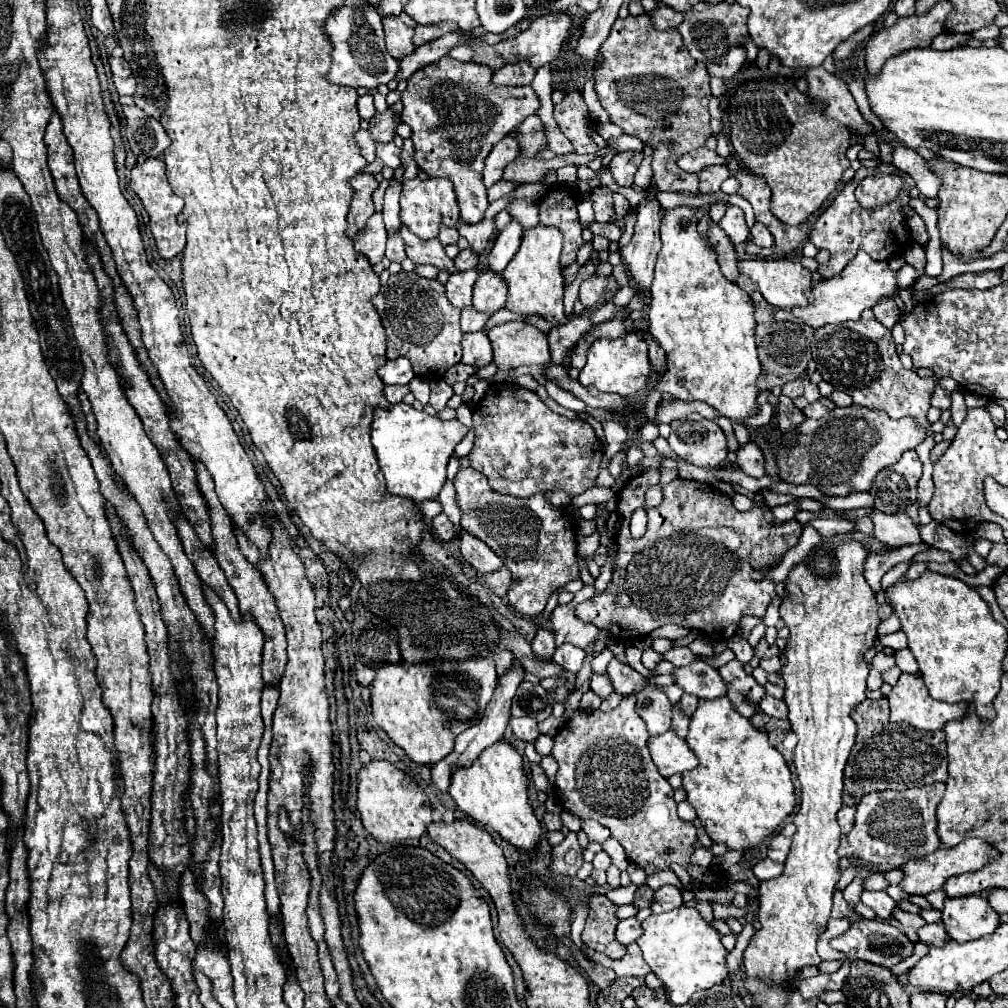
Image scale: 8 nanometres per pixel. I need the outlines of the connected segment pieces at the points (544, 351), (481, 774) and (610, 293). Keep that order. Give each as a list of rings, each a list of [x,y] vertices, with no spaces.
[[[527,322],[495,324],[487,336],[493,344],[493,362],[499,368],[493,382],[503,382],[511,368],[551,362],[547,334]]]
[[[497,742],[489,750],[483,750],[469,770],[457,770],[457,774],[453,774],[453,786],[449,788],[449,794],[457,808],[475,822],[495,830],[503,840],[521,850],[535,850],[543,828],[535,818],[533,806],[529,804],[527,784],[523,758],[511,744]]]
[[[593,274],[591,278],[587,278],[581,284],[581,292],[579,292],[579,300],[583,302],[583,306],[595,306],[599,302],[611,302],[613,296],[617,294],[619,284],[613,276],[601,276],[601,274]]]

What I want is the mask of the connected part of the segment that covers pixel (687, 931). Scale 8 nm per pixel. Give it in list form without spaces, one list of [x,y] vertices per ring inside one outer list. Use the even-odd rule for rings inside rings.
[[[679,906],[665,914],[651,914],[643,922],[643,936],[637,940],[645,962],[663,982],[669,1002],[675,1006],[685,1004],[693,992],[707,990],[715,984],[721,984],[729,976],[727,968],[727,950],[721,944],[721,934],[703,920],[697,908]]]

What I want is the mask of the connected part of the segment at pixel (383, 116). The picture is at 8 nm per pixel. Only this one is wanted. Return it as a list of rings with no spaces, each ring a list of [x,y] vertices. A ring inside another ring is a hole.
[[[387,108],[385,112],[375,112],[375,116],[369,122],[369,132],[375,142],[393,142],[395,138],[395,128],[401,124],[399,116]]]

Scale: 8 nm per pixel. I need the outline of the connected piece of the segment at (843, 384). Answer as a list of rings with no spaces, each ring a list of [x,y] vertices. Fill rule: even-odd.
[[[865,310],[857,322],[829,324],[815,330],[813,360],[817,362],[823,380],[831,382],[837,390],[847,392],[855,404],[885,410],[891,418],[913,416],[921,426],[931,426],[927,422],[927,410],[931,408],[929,400],[935,380],[919,378],[915,370],[903,368],[891,330],[881,326],[871,310]]]

